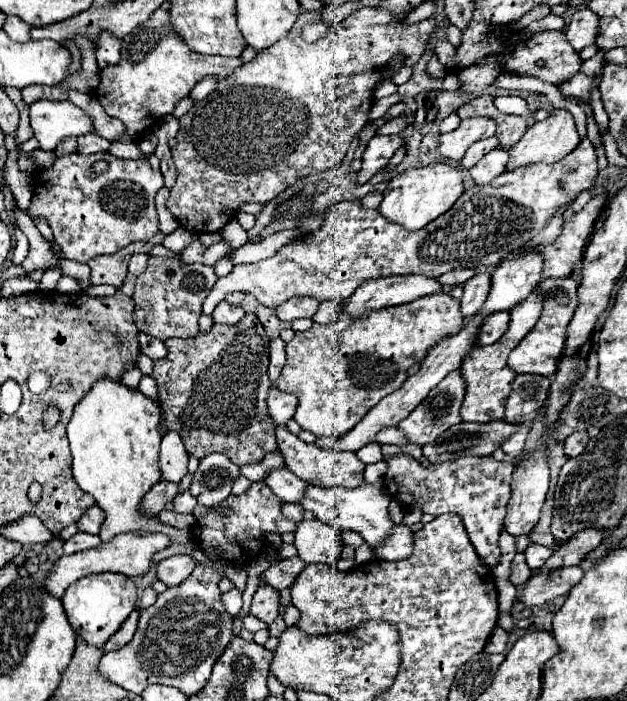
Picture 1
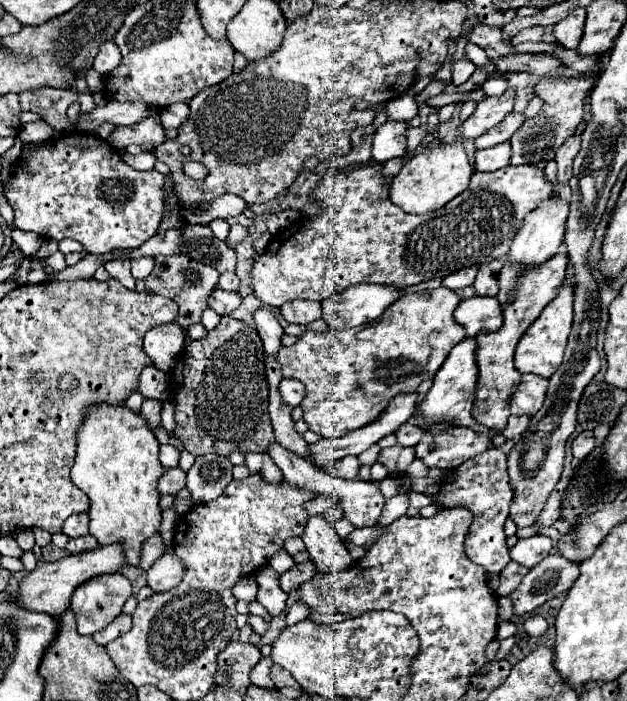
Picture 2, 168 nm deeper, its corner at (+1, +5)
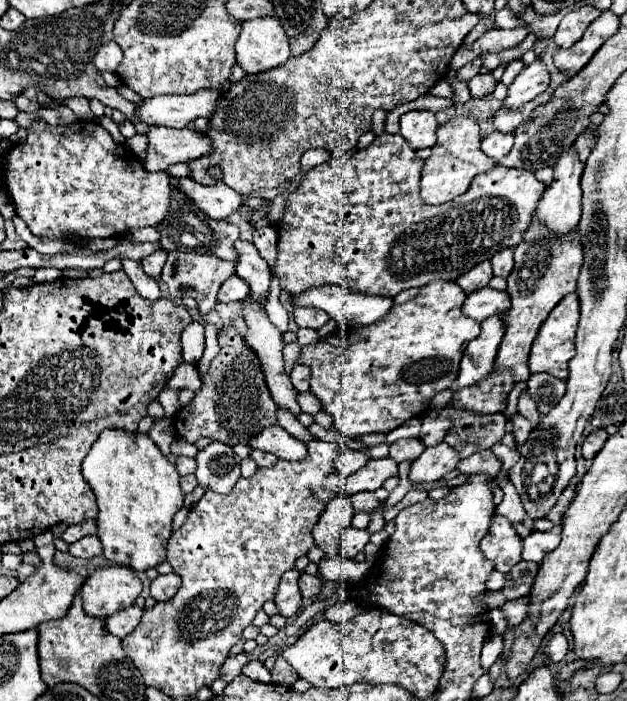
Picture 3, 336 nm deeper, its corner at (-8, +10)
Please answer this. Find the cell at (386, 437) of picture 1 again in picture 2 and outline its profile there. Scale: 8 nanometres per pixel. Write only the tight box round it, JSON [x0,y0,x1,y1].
[396,423,424,447]

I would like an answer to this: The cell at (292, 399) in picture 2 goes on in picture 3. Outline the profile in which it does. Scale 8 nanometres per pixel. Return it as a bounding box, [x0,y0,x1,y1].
[291,364,311,392]

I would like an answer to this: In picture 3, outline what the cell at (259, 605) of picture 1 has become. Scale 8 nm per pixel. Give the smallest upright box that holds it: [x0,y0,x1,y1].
[275,568,301,618]

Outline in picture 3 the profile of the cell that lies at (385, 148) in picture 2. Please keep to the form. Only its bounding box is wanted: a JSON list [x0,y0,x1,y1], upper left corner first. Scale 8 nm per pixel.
[401,110,437,148]

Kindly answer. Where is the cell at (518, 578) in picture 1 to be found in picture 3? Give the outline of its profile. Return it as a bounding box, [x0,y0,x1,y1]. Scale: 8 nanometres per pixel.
[503,560,539,600]

